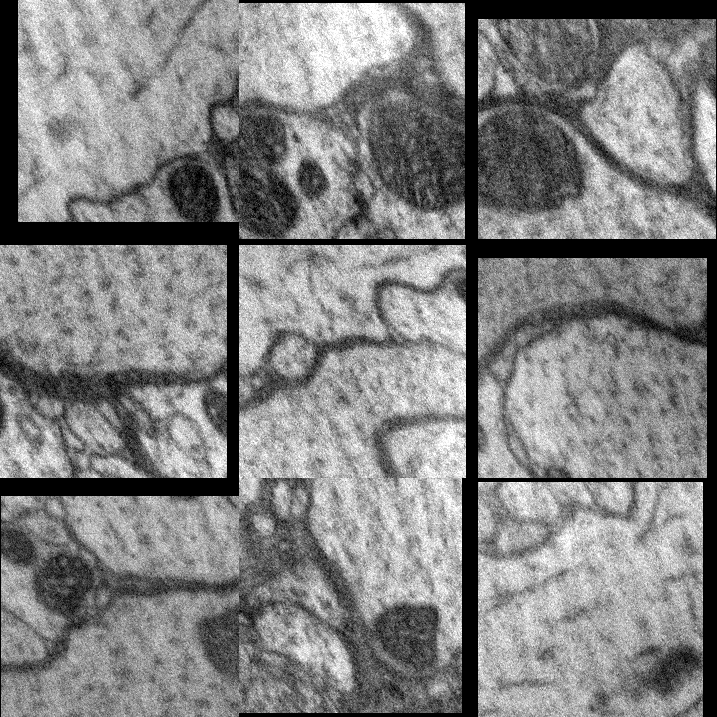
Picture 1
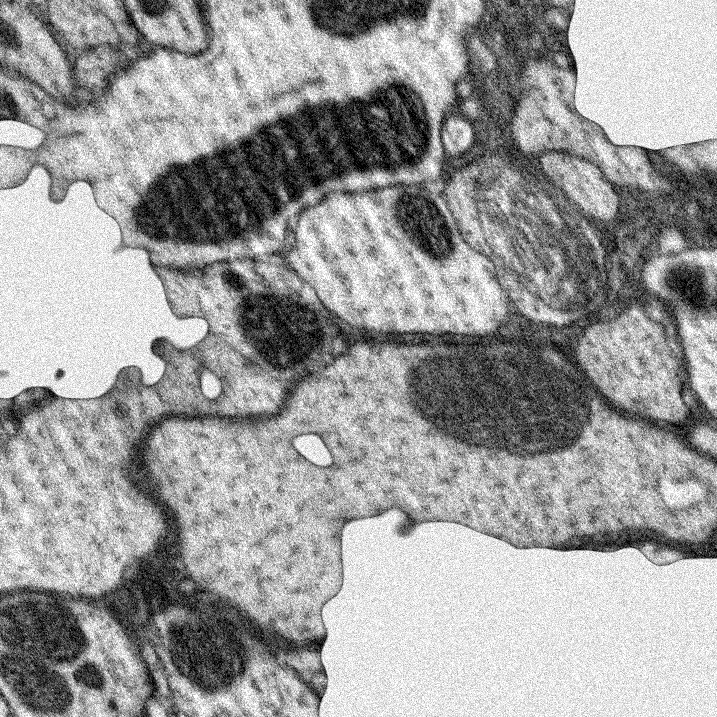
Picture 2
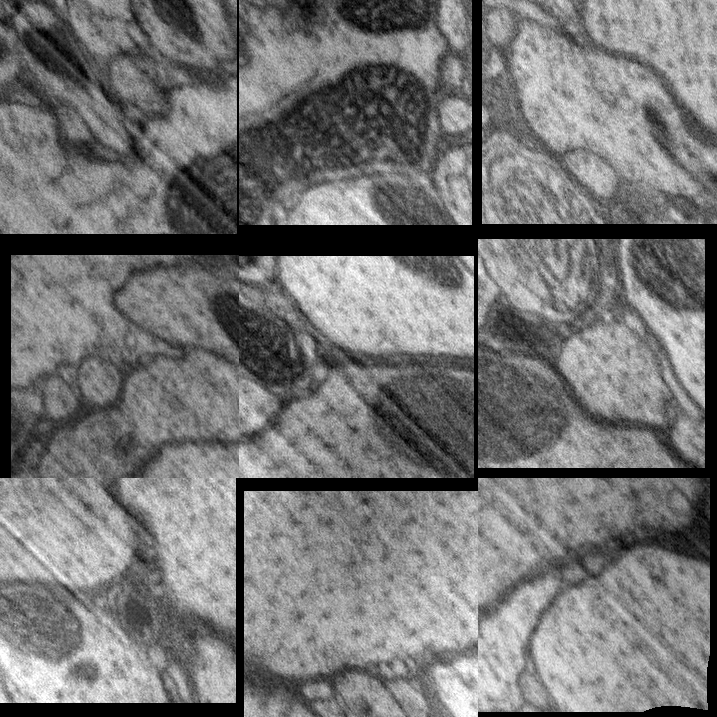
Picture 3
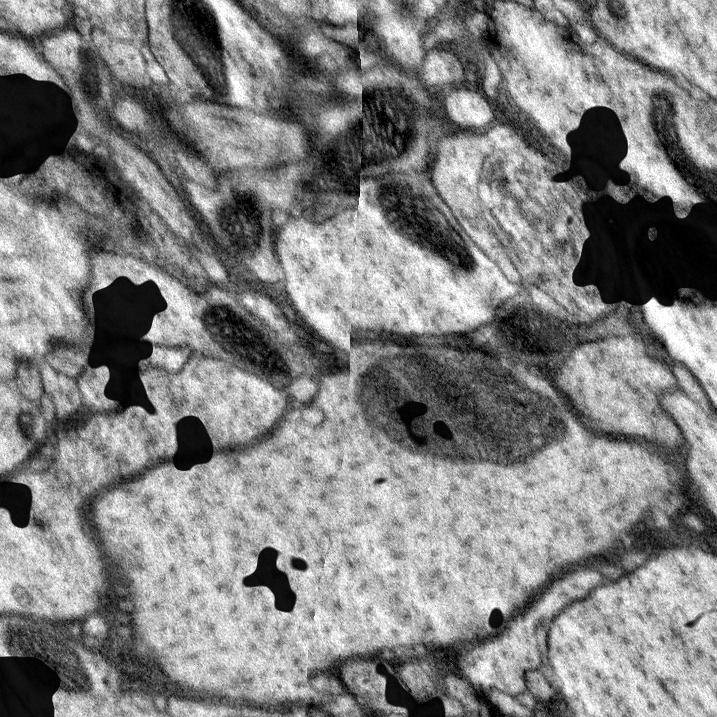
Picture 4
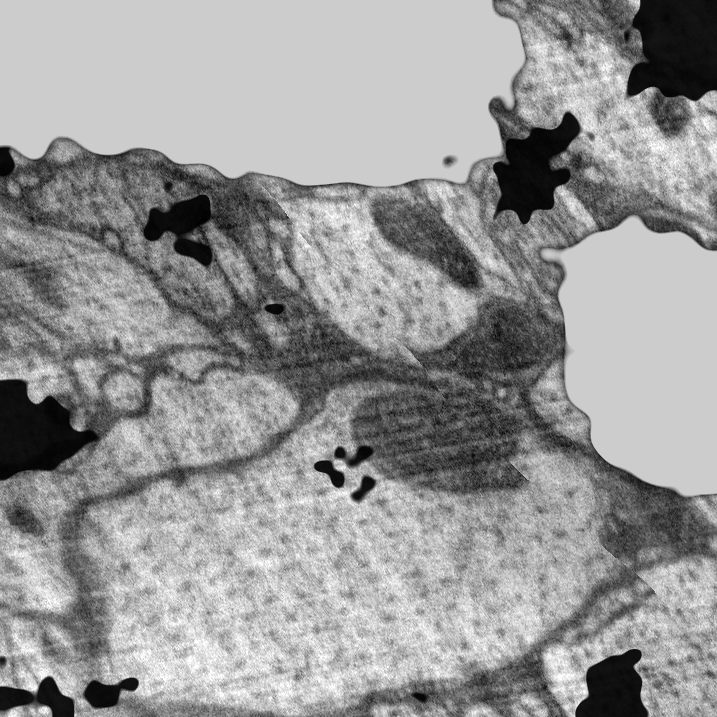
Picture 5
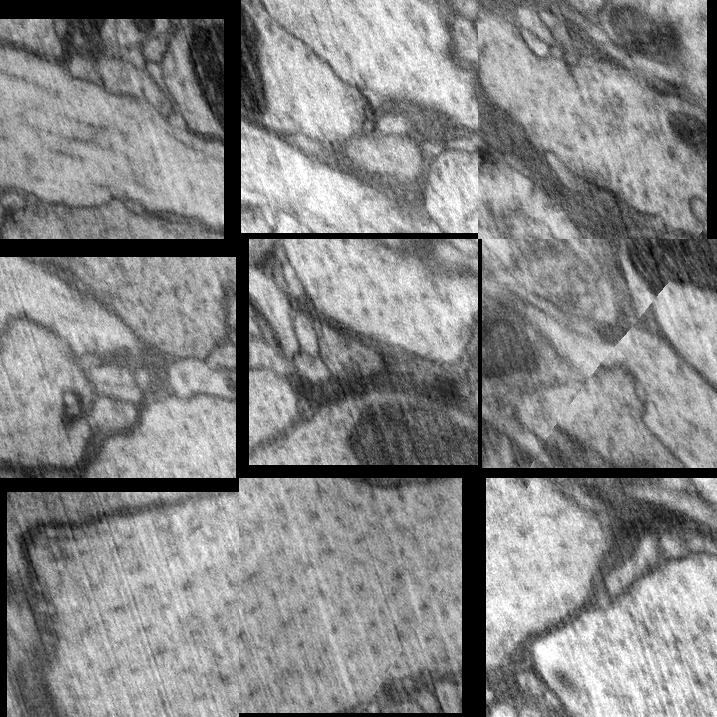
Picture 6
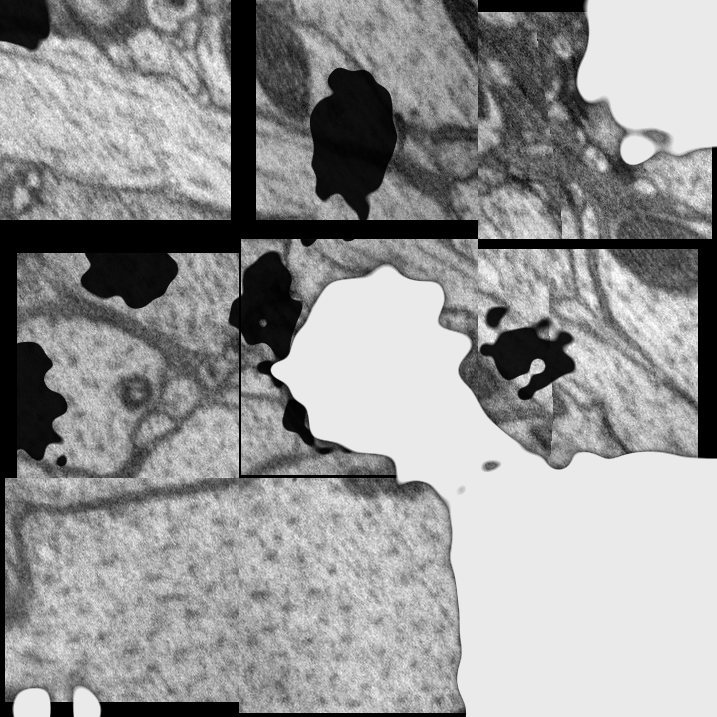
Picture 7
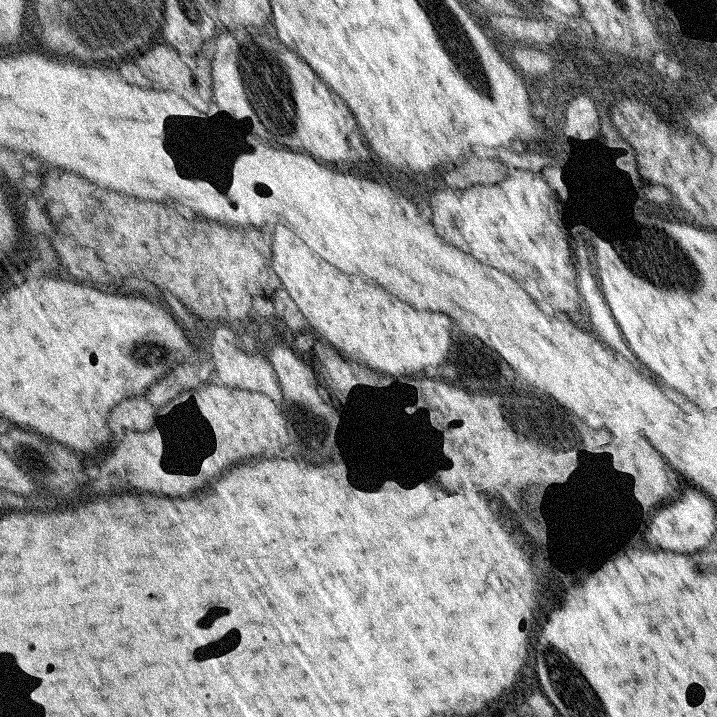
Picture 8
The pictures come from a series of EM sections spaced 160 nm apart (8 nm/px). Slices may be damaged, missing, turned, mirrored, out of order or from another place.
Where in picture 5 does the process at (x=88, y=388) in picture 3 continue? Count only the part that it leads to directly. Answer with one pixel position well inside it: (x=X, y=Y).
(x=122, y=391)

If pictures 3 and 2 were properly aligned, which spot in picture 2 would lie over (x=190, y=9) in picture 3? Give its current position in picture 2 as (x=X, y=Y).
(x=192, y=15)

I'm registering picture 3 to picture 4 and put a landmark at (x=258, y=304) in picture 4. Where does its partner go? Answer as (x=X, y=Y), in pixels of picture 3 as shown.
(x=255, y=306)

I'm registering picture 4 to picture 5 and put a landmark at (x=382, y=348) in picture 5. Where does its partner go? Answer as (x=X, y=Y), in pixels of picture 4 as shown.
(x=373, y=324)

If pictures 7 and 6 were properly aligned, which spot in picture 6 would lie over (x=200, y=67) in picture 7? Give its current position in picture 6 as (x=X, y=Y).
(x=186, y=96)

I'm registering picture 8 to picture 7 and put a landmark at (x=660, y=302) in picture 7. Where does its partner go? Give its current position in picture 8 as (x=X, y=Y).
(x=667, y=315)

